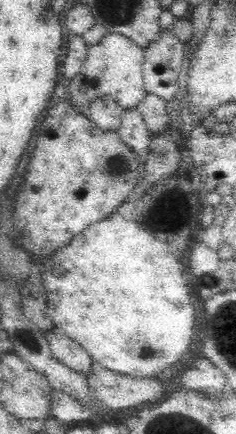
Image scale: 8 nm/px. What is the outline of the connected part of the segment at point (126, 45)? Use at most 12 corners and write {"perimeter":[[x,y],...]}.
{"perimeter":[[108,32],[67,80],[81,111],[111,98],[122,110],[148,94],[145,49]]}

